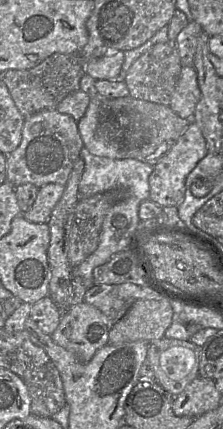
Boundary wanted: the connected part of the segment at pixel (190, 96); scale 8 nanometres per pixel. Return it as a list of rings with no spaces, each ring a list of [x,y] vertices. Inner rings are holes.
[[[183,66],[170,101],[170,108],[183,119],[192,119],[201,97],[197,71],[193,66]]]

